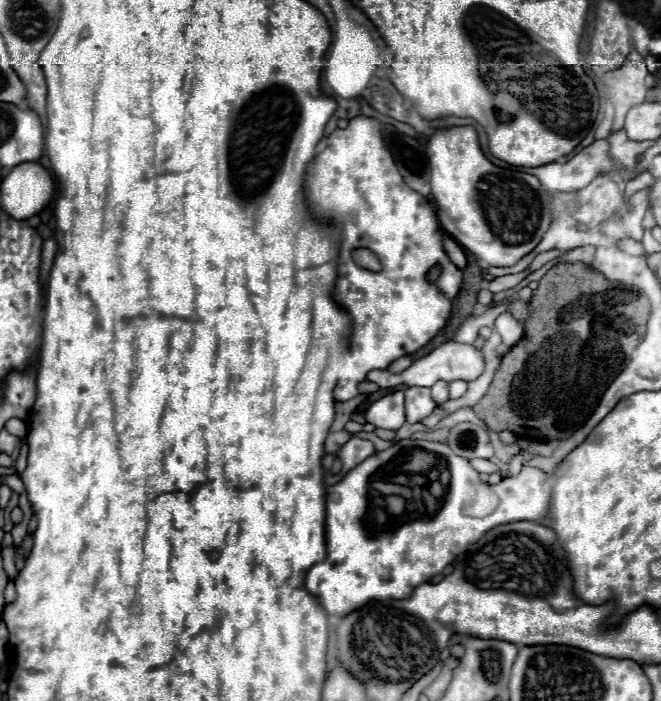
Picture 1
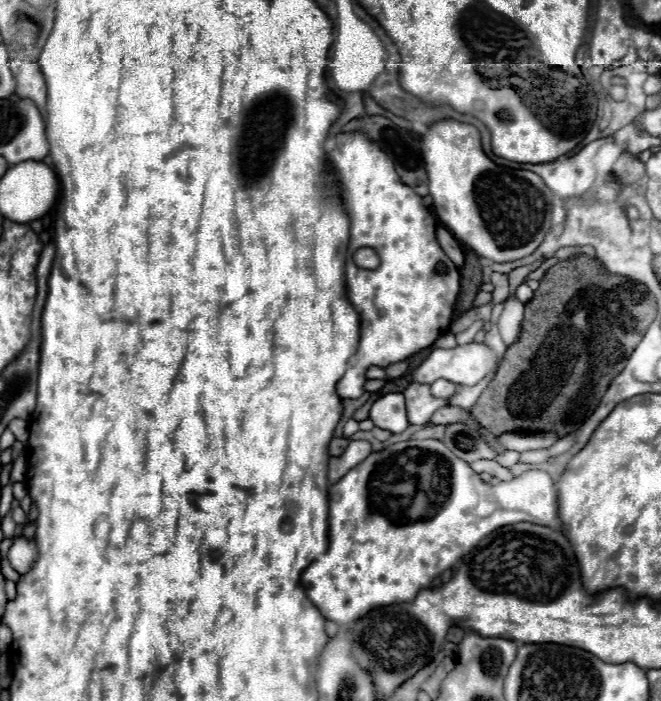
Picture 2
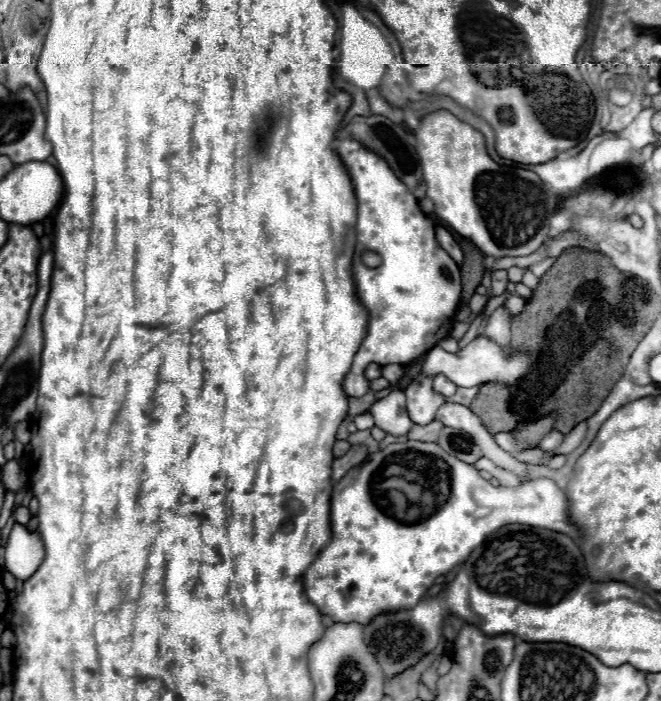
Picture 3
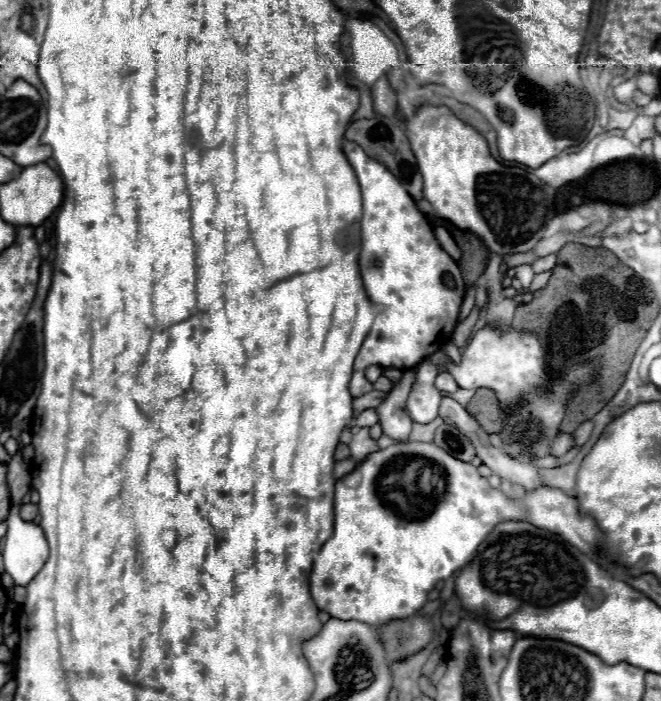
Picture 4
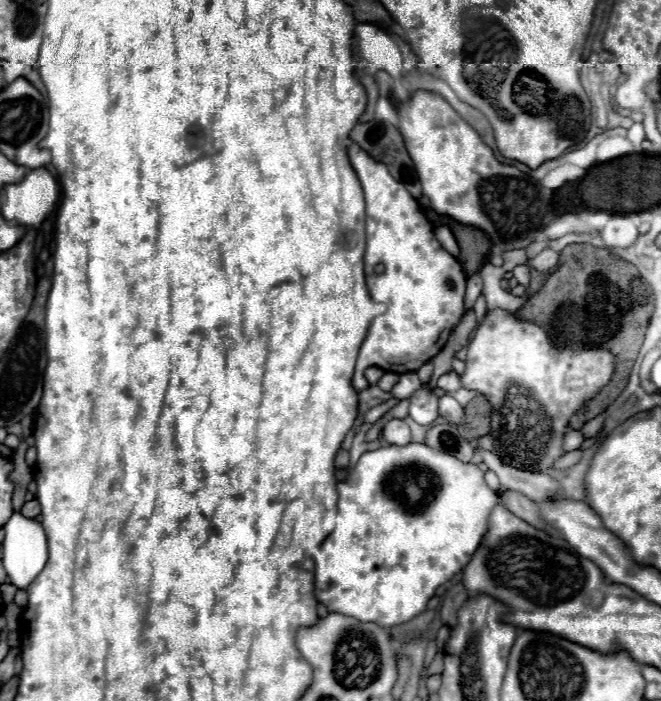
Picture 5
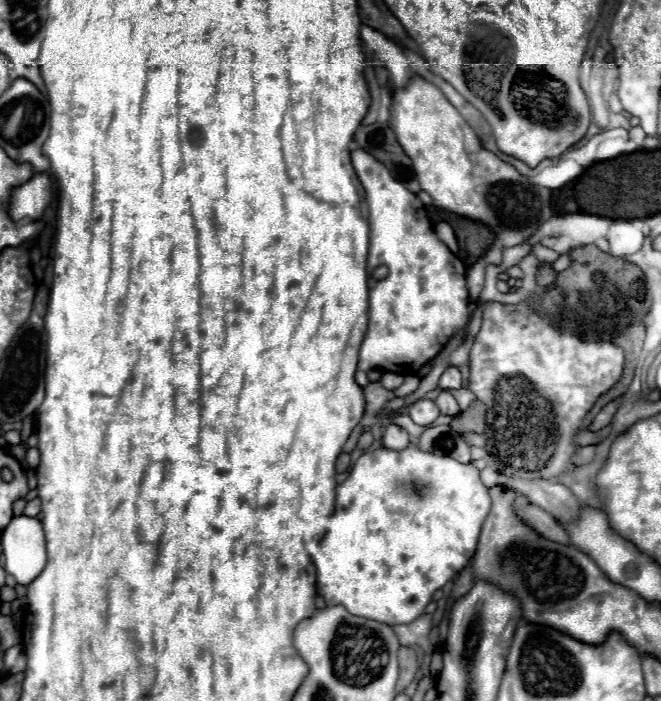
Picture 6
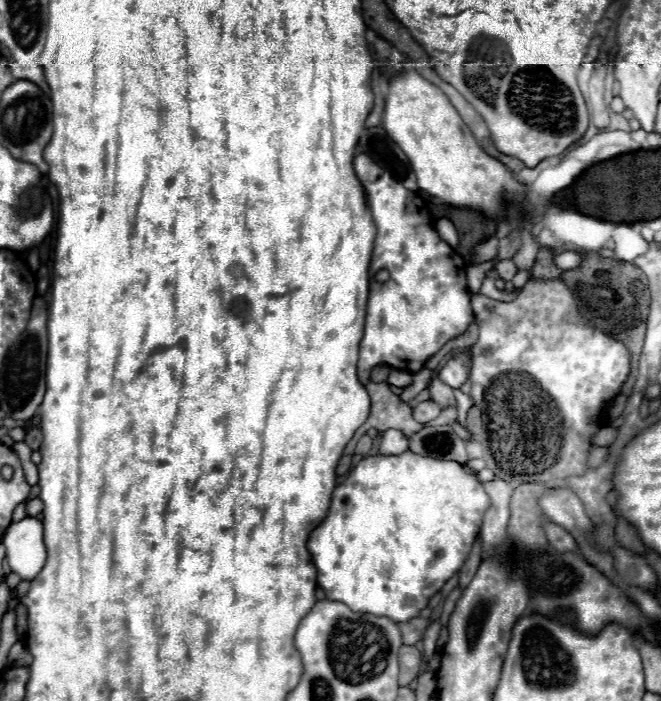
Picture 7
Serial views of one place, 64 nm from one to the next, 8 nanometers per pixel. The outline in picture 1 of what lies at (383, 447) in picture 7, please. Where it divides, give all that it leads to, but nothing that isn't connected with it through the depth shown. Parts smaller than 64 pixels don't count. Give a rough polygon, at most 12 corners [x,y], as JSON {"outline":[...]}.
{"outline":[[398,390],[368,406],[366,422],[398,430],[406,422],[404,392]]}

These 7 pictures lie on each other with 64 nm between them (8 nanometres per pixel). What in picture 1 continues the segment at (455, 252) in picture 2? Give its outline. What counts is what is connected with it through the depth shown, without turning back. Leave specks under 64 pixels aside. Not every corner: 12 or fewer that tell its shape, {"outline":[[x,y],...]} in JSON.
{"outline":[[444,234],[444,250],[458,268],[468,260],[462,246]]}

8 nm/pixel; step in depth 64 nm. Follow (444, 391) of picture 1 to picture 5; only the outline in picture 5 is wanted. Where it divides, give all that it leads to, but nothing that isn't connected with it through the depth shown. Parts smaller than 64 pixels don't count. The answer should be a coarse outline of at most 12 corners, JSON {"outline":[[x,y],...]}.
{"outline":[[456,372],[442,374],[436,386],[446,392],[456,392],[460,378]]}

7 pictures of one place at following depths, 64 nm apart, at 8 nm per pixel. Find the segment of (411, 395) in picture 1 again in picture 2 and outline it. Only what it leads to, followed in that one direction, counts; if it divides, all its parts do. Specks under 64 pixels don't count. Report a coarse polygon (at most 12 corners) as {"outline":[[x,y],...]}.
{"outline":[[410,384],[404,390],[410,424],[428,424],[448,404],[434,398],[430,386]]}

